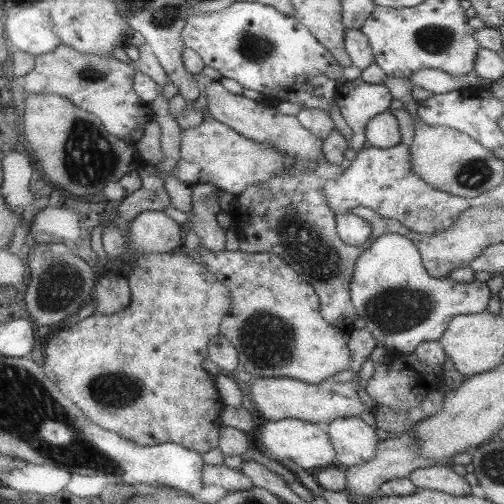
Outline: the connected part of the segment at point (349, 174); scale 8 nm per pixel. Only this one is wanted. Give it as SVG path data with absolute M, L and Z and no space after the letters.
M402 142L399 145L392 146L392 148L389 149L376 147L362 148L362 150L358 151L357 157L354 159L354 161L345 164L344 173L342 173L338 178L333 178L332 180L329 180L324 185L323 191L324 194L326 195L326 200L328 201L329 207L333 210L336 216L337 233L339 234L339 237L344 242L352 246L360 246L361 244L364 244L368 240L368 237L371 235L371 224L364 218L362 218L362 216L350 211L354 208L364 207L368 210L369 209L375 210L380 216L400 221L406 228L412 230L412 232L430 235L430 234L438 234L439 232L444 232L445 230L448 230L455 222L459 221L460 215L464 212L464 210L466 210L468 207L471 206L469 199L459 197L456 196L455 194L450 194L444 192L443 190L434 188L432 185L429 185L420 175L417 175L412 167L412 164L410 164L409 146Z

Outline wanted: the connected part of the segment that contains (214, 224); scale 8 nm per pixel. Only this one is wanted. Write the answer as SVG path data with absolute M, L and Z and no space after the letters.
M191 184L193 217L186 224L186 230L193 230L200 238L200 247L218 252L225 249L226 229L220 227L216 215L222 212L217 190L213 184Z

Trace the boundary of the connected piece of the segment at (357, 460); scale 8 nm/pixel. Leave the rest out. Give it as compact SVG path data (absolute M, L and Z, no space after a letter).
M345 416L328 422L330 440L336 451L336 464L341 467L362 466L374 458L379 445L376 429L361 417Z

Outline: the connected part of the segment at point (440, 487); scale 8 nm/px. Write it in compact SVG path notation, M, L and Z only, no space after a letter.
M436 465L418 468L407 476L419 489L442 491L452 496L466 496L471 494L471 486L458 475L449 465Z

